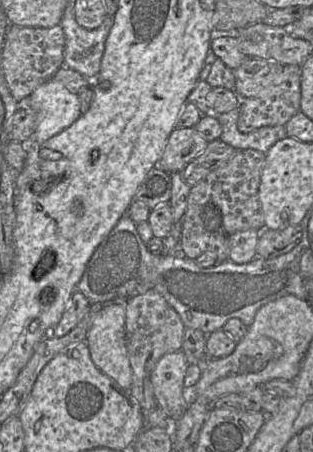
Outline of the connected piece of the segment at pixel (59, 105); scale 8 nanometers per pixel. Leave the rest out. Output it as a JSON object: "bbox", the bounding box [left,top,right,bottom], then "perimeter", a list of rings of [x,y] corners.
{"bbox":[28,79,81,142],"perimeter":[[[49,79],[28,97],[28,105],[35,112],[36,128],[31,135],[43,142],[72,125],[81,115],[78,94]]]}

